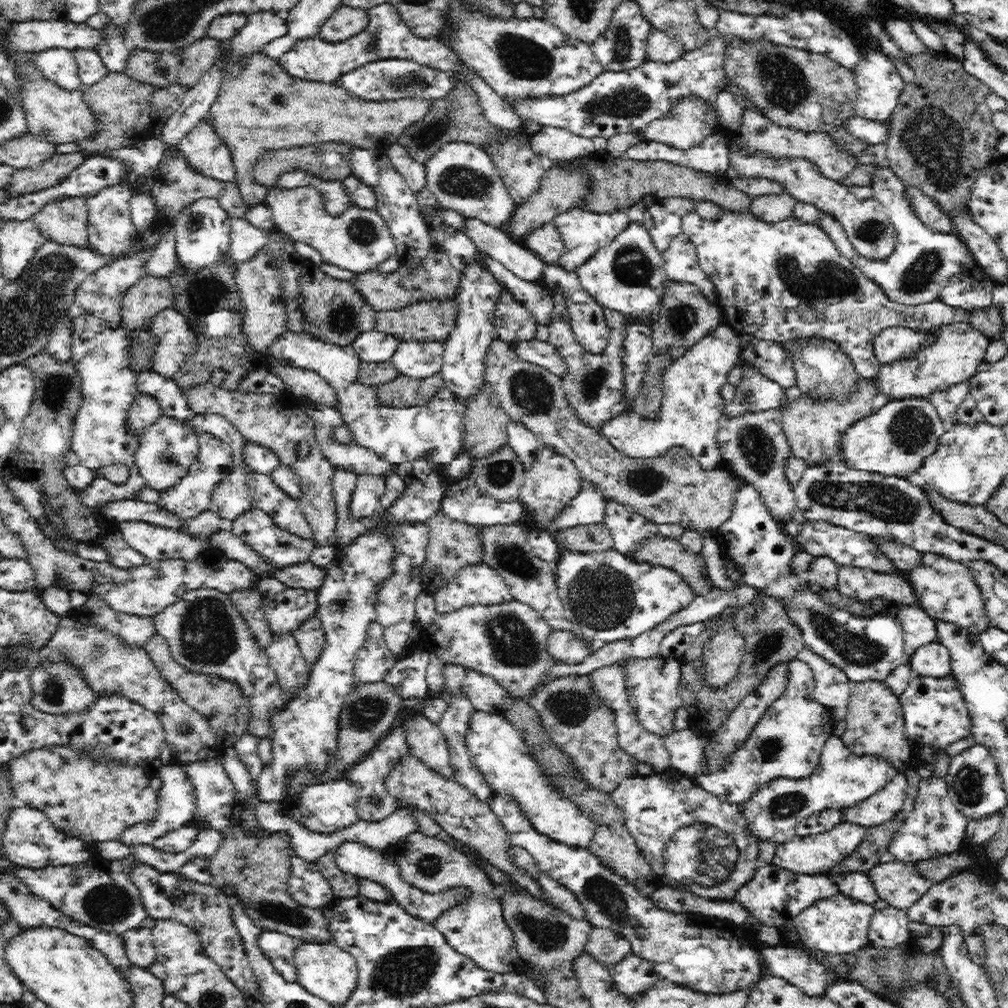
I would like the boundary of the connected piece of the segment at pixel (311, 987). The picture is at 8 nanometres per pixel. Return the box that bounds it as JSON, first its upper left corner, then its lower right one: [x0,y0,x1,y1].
[293,941,358,1006]

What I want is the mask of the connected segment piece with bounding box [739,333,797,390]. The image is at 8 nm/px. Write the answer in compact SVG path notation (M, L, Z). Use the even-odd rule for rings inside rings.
M746 333L739 334L740 360L758 368L769 380L780 384L785 390L797 385L791 355L780 343L771 340L758 340Z

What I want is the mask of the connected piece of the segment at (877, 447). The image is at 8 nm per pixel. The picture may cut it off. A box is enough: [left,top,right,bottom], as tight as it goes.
[839,397,945,478]

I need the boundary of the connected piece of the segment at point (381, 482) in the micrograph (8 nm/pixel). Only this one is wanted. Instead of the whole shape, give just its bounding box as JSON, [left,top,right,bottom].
[350,474,386,516]

